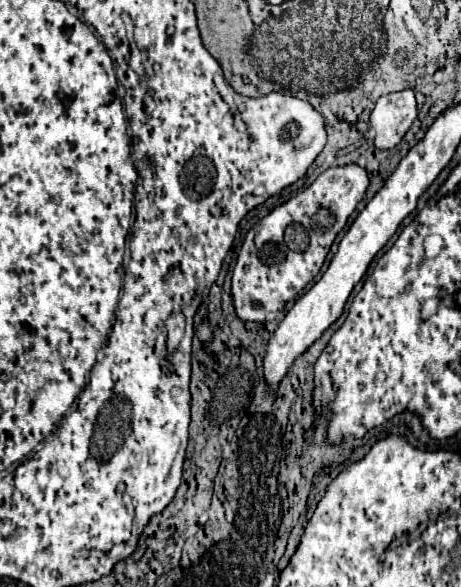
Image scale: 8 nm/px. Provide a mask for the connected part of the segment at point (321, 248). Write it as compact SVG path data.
M357 164L329 168L323 174L319 174L319 178L309 188L305 188L285 204L277 206L247 232L231 276L233 306L243 322L263 322L269 312L283 310L285 304L293 300L297 292L301 292L319 274L335 236L345 228L349 216L355 212L357 204L365 198L367 186L369 186L367 170Z

